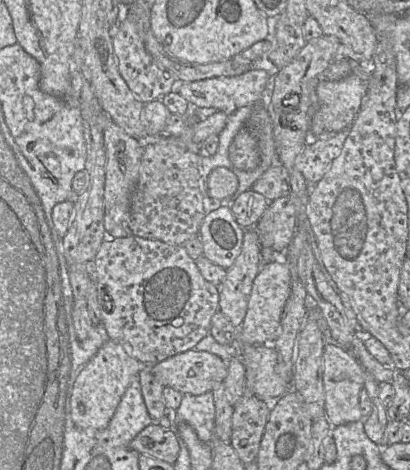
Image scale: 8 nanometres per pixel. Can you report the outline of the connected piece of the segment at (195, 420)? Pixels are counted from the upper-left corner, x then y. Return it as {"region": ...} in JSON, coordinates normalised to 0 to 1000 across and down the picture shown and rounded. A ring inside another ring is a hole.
{"region":[[[515,834],[449,838],[439,864],[412,883],[424,909],[439,898],[461,902],[495,940],[524,930],[524,864]]]}

